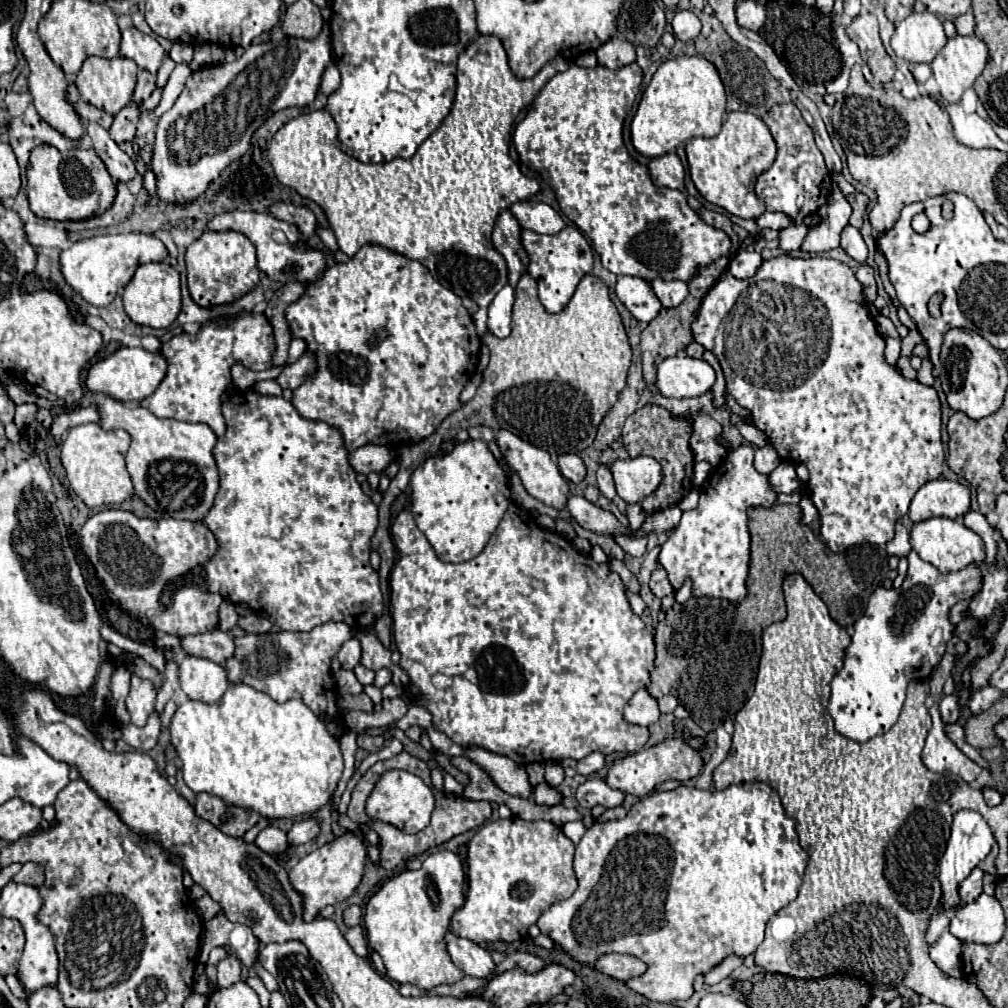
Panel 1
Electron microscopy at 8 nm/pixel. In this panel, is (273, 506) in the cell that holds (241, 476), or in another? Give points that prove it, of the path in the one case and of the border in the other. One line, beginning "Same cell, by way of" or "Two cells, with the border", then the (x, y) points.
Same cell, by way of (242, 477), (264, 497)

